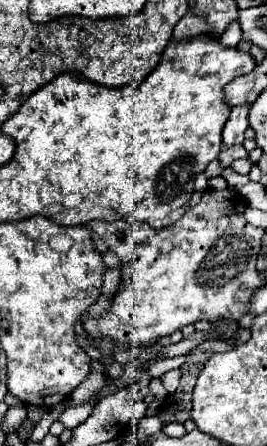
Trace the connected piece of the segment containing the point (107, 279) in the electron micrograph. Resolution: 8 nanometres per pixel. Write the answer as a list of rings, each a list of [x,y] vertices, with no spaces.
[[[106,269],[102,275],[102,293],[112,297],[116,293],[116,287],[120,285],[120,271],[118,269]]]

